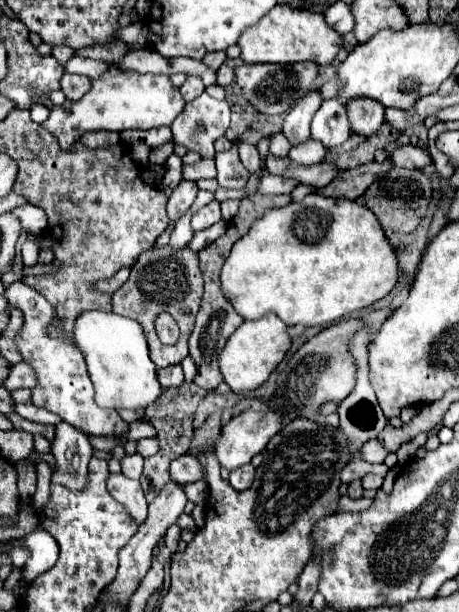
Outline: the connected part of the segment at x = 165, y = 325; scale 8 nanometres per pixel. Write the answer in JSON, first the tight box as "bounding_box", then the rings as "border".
{"bounding_box":[156,315,178,345],"border":[[[160,315],[156,321],[156,331],[162,343],[172,345],[174,341],[178,341],[178,325],[174,323],[174,319],[170,319],[170,315]]]}

